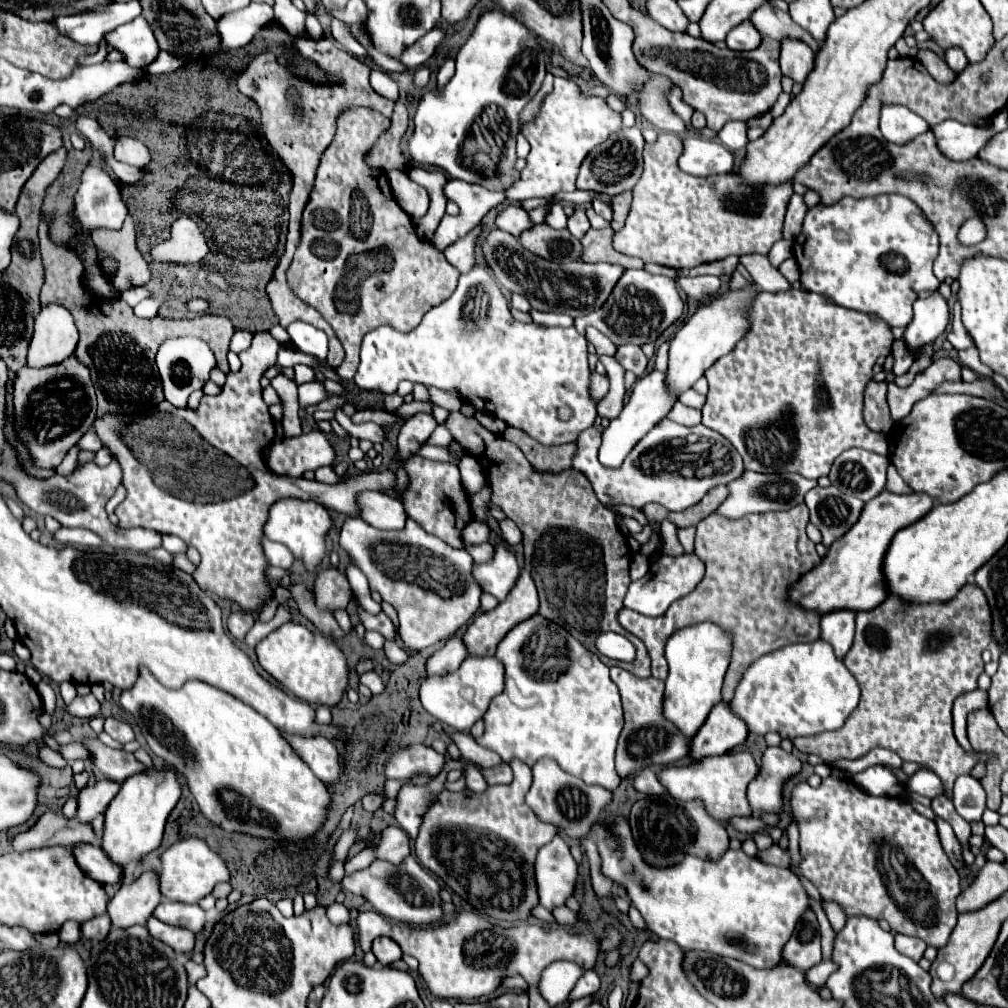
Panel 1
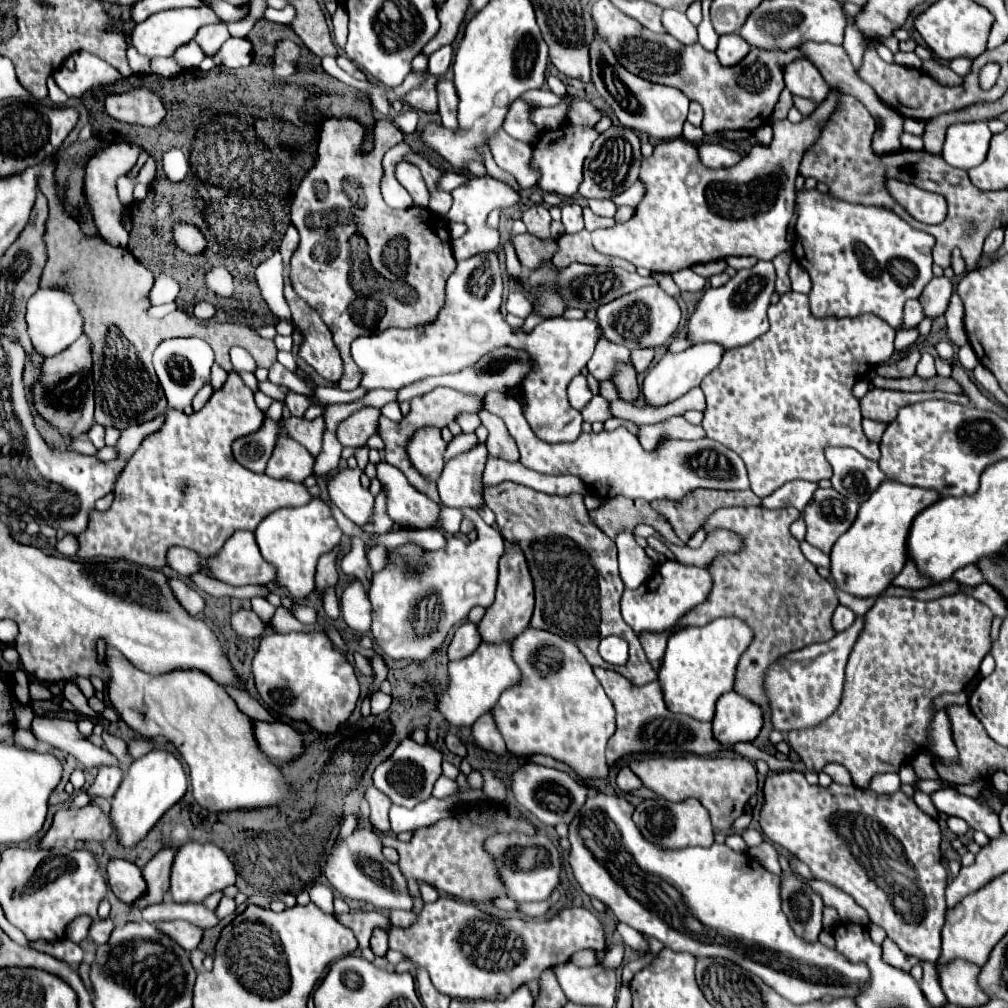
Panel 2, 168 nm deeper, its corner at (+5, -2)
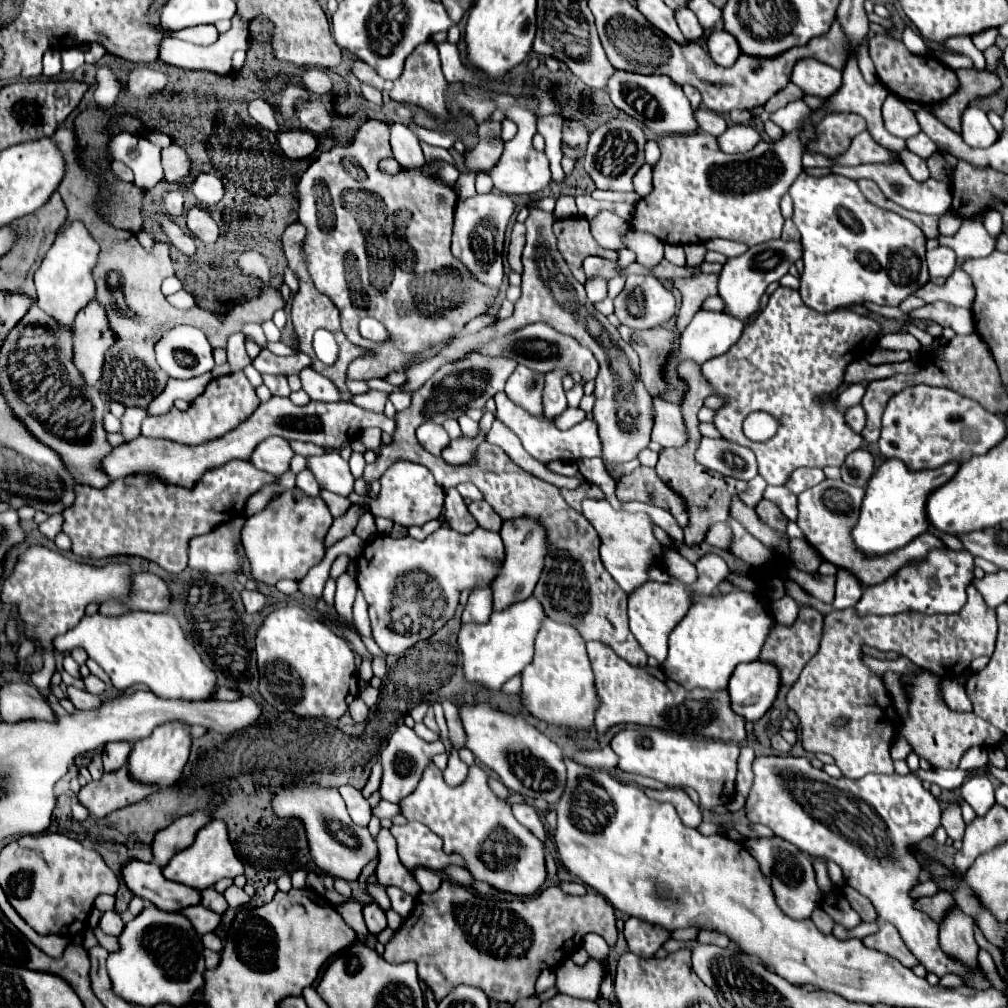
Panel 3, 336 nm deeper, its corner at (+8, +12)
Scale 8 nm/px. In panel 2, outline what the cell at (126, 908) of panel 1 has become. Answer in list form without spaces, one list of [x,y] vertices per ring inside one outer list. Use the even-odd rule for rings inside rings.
[[[163,849],[143,867],[143,879],[147,883],[147,891],[131,905],[133,909],[143,909],[147,905],[163,901],[169,889],[169,869],[173,863],[173,855],[175,855],[173,849]]]

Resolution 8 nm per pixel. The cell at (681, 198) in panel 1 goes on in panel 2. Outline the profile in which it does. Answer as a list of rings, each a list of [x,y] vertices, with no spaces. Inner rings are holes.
[[[831,93],[801,123],[791,123],[789,119],[773,119],[773,141],[769,145],[755,145],[747,157],[743,157],[735,167],[729,169],[701,167],[695,145],[681,137],[661,141],[659,145],[655,145],[653,155],[643,157],[641,161],[639,181],[645,187],[645,197],[635,207],[635,215],[621,225],[613,225],[611,229],[593,231],[593,247],[597,247],[597,251],[605,255],[625,259],[635,267],[645,267],[651,273],[677,273],[697,263],[711,263],[731,255],[755,255],[757,259],[771,261],[779,253],[789,251],[791,243],[787,241],[787,227],[795,205],[795,177],[799,161],[805,153],[805,147],[811,147],[811,143],[815,143],[821,127],[835,109],[837,99],[839,95]],[[689,173],[697,175],[697,181],[693,185],[689,185]]]

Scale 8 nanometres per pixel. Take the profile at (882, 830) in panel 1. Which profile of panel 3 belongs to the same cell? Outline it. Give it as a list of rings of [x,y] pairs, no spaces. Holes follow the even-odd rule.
[[[756,757],[752,763],[754,781],[746,799],[746,817],[752,823],[762,823],[774,831],[774,835],[790,841],[804,853],[820,859],[830,859],[838,863],[848,879],[848,885],[860,891],[864,897],[868,897],[880,919],[892,923],[898,927],[904,943],[908,949],[916,955],[916,959],[926,967],[928,973],[936,973],[938,977],[944,977],[948,973],[954,973],[962,977],[966,987],[972,989],[990,989],[992,983],[988,981],[986,973],[980,967],[970,969],[962,961],[946,955],[938,943],[938,923],[928,917],[924,911],[914,909],[914,899],[910,897],[910,889],[918,885],[918,861],[910,853],[910,845],[922,841],[924,837],[930,837],[941,825],[942,807],[936,797],[924,789],[922,781],[908,775],[866,775],[858,781],[854,779],[834,779],[826,775],[822,769],[814,769],[808,759],[804,757]],[[892,809],[904,809],[908,817],[892,817]]]

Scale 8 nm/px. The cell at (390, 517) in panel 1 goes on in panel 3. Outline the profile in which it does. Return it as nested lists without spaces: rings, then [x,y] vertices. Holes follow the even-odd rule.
[[[328,451],[320,457],[306,457],[306,469],[316,477],[322,489],[348,497],[352,493],[354,477],[348,463],[338,455],[338,451]]]

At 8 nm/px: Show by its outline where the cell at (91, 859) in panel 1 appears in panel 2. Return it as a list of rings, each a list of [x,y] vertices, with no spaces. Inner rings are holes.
[[[111,859],[107,863],[107,883],[117,899],[133,903],[145,893],[145,881],[141,869],[123,859]]]

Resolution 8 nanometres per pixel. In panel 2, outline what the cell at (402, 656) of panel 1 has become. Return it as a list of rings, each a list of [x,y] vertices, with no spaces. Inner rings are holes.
[[[375,653],[375,657],[373,657],[373,661],[371,661],[371,665],[373,665],[373,671],[375,671],[375,683],[373,683],[373,687],[369,689],[369,695],[373,693],[373,691],[377,691],[379,689],[379,681],[383,681],[385,677],[387,677],[387,663],[385,663],[385,659],[379,655],[379,653]]]

